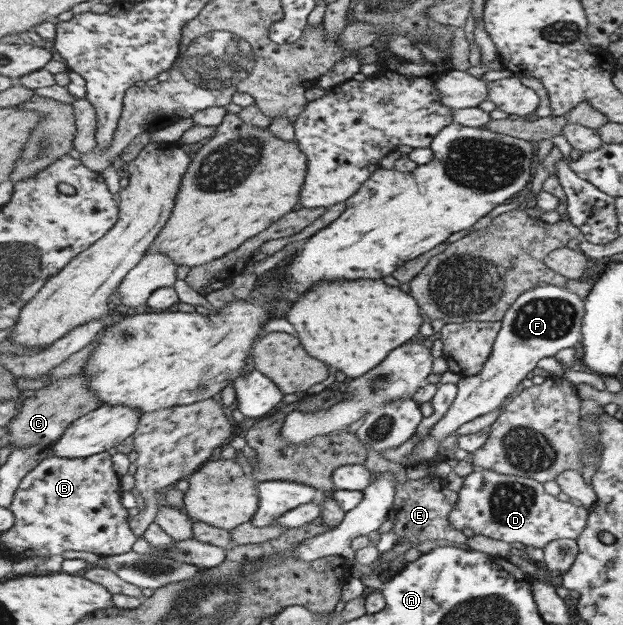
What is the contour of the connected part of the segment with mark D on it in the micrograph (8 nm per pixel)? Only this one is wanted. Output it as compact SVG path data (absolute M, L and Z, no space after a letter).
M484 469L474 471L464 477L459 490L459 502L451 515L453 528L471 529L475 534L512 544L520 542L542 549L550 540L568 538L576 540L585 528L587 510L568 502L560 502L546 494L543 484L531 477L505 475Z

